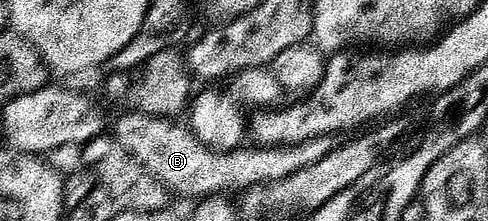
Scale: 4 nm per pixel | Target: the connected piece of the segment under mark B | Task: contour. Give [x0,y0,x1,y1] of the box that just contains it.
[114,110,342,198]

